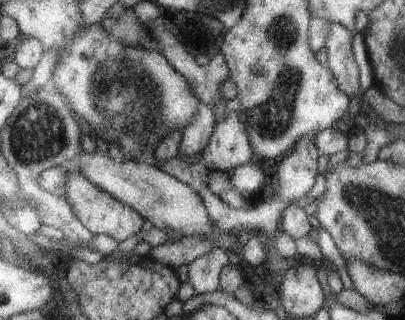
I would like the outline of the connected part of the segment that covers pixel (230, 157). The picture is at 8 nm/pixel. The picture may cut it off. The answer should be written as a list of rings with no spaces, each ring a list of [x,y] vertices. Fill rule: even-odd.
[[[238,99],[227,102],[226,119],[219,121],[202,153],[202,160],[220,171],[255,159]]]

